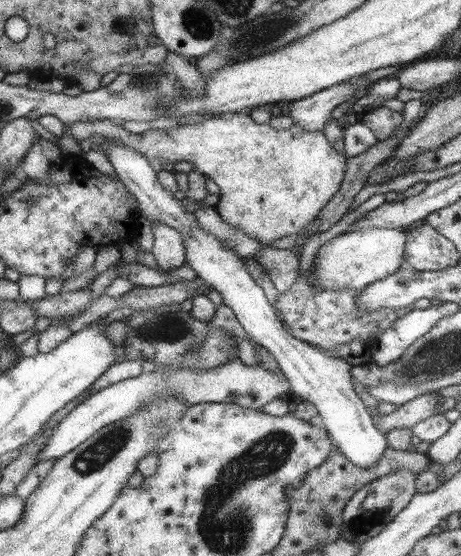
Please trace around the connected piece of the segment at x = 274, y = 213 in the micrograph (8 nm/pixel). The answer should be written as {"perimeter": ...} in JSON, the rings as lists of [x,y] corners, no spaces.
{"perimeter":[[[248,111],[231,115],[215,115],[207,117],[203,122],[187,124],[169,130],[149,130],[142,134],[129,134],[119,125],[109,120],[91,122],[75,122],[68,124],[69,135],[76,141],[85,141],[91,135],[105,136],[125,147],[137,151],[139,155],[147,158],[151,168],[156,172],[161,170],[163,163],[189,162],[192,169],[211,180],[219,188],[219,200],[214,205],[217,215],[231,228],[241,229],[249,237],[255,239],[262,246],[271,246],[281,237],[296,235],[306,229],[317,214],[323,209],[327,201],[333,199],[333,193],[339,189],[343,169],[347,158],[343,153],[339,155],[333,151],[321,132],[303,132],[293,125],[285,130],[273,130],[267,123],[255,124],[249,117]]]}

